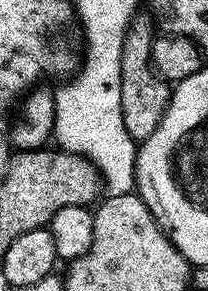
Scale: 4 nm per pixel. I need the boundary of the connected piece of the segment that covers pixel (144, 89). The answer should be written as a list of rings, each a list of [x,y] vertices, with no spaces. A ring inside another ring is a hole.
[[[135,18],[124,38],[122,49],[121,105],[123,124],[132,139],[141,143],[154,133],[171,99],[171,86],[161,79],[152,66],[152,42],[154,27],[148,18]]]

